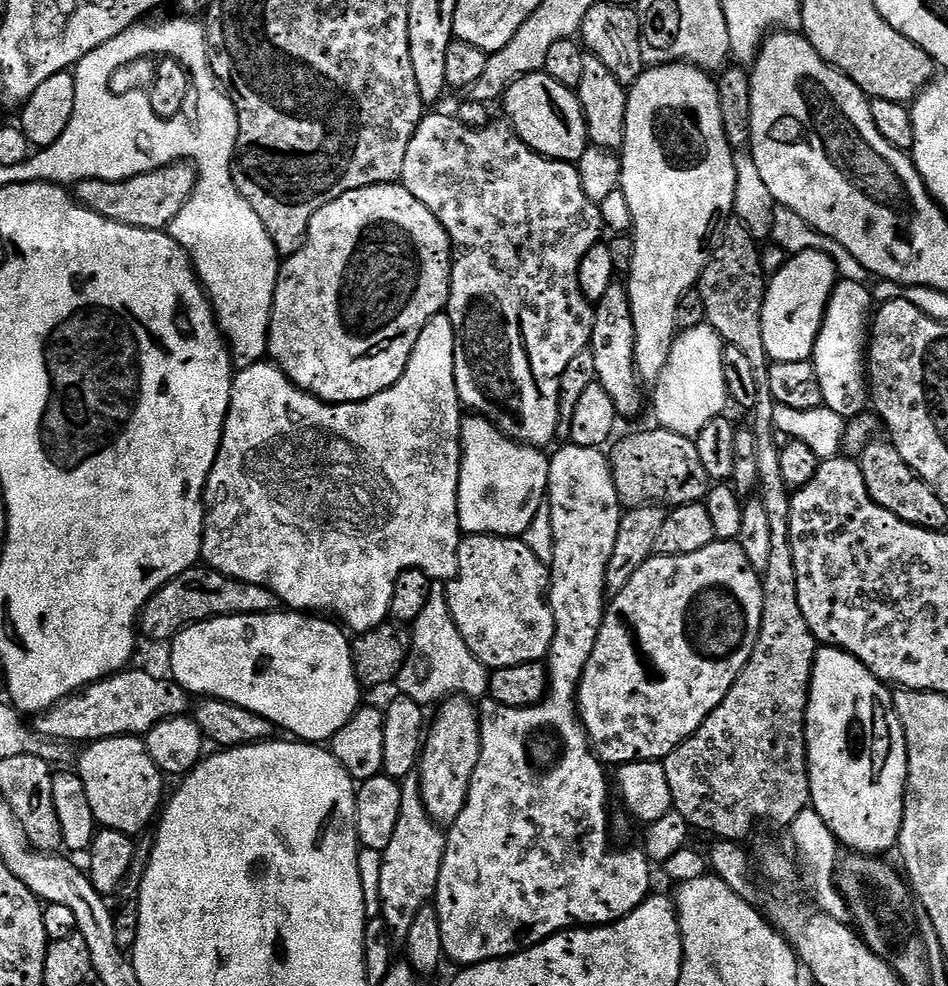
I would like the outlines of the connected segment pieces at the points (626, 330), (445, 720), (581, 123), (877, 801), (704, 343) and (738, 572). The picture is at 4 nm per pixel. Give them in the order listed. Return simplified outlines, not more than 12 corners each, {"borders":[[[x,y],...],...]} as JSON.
{"borders":[[[628,290],[595,301],[587,351],[616,415],[646,408]],[[450,695],[426,728],[418,775],[430,818],[462,814],[480,717]],[[547,72],[506,89],[503,119],[538,154],[590,146],[579,95]],[[821,647],[810,804],[852,852],[900,839],[908,751],[889,685]],[[681,331],[650,398],[659,427],[695,438],[730,404],[723,338]],[[734,540],[654,554],[576,691],[608,766],[663,761],[762,626]]]}

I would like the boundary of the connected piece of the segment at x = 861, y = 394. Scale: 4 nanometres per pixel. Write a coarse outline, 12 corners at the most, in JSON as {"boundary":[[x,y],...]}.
{"boundary":[[841,279],[811,362],[823,407],[845,421],[870,404],[869,285]]}

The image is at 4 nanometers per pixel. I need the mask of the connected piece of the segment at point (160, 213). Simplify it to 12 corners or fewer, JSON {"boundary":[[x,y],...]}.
{"boundary":[[177,162],[125,180],[81,180],[102,218],[159,232],[195,189]]}

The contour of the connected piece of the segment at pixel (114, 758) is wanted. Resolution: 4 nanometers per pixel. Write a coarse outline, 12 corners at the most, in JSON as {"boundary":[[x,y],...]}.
{"boundary":[[139,736],[93,740],[78,775],[97,825],[133,838],[166,777]]}

